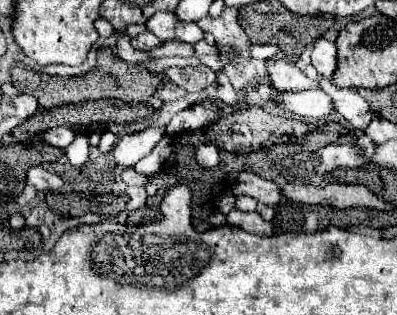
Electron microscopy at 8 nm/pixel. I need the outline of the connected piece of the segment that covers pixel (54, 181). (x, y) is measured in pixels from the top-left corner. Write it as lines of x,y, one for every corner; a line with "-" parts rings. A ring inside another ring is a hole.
33,166
29,172
27,172
27,182
33,184
37,190
59,190
63,188
63,178
57,176
57,174
51,174
47,172
43,166

